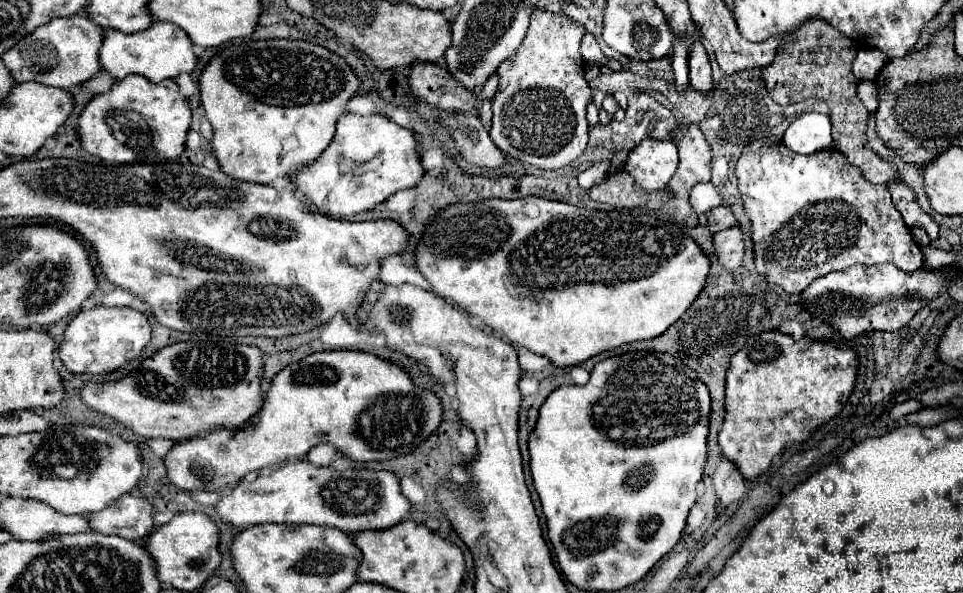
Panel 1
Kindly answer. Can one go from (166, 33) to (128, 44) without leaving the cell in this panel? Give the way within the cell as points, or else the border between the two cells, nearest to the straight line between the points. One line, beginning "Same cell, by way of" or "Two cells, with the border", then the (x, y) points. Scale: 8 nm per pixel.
Same cell, by way of (157, 43)

